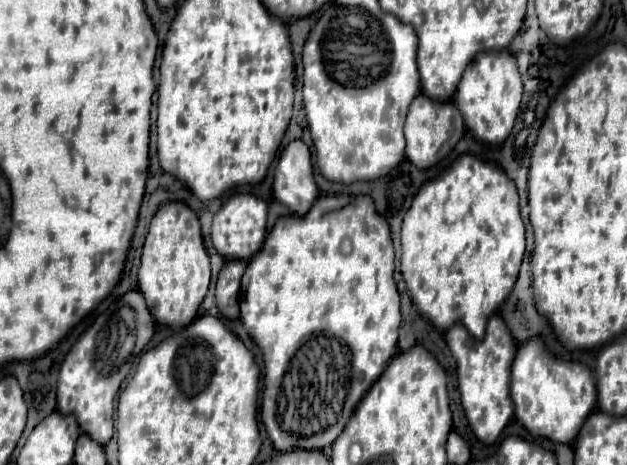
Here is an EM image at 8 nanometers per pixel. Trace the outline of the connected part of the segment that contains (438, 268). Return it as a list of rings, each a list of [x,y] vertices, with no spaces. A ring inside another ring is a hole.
[[[465,154],[457,158],[443,176],[423,184],[413,198],[413,204],[403,218],[401,246],[401,274],[419,314],[437,330],[449,330],[455,324],[463,324],[473,338],[483,340],[487,318],[513,290],[525,254],[525,226],[519,214],[515,184],[503,170],[477,156]]]

